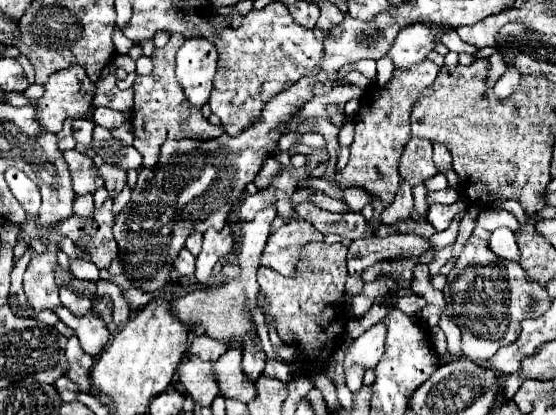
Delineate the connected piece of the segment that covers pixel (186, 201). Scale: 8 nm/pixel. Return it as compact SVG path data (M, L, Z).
M319 71L317 75L307 75L299 79L295 85L291 85L287 91L279 93L273 97L267 107L261 113L261 121L255 121L251 129L243 131L237 137L231 137L223 133L217 139L209 141L199 141L199 139L179 139L179 141L167 141L161 147L159 163L155 167L143 167L139 171L139 181L137 187L133 189L133 199L131 203L121 211L121 215L115 221L113 235L119 243L119 257L123 261L123 273L135 281L139 281L139 289L143 291L157 291L165 287L167 277L171 273L171 263L169 263L169 253L177 253L179 249L185 247L187 235L193 231L207 231L207 229L223 229L227 215L233 207L233 203L241 197L245 191L245 185L255 179L259 169L263 167L263 161L277 151L279 139L289 133L289 125L293 119L303 111L303 105L313 99L313 85L315 83L327 83L327 73Z

